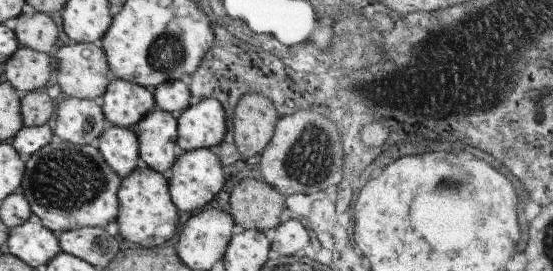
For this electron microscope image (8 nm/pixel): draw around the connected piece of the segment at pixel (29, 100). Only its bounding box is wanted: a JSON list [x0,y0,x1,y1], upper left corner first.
[20,89,55,127]

